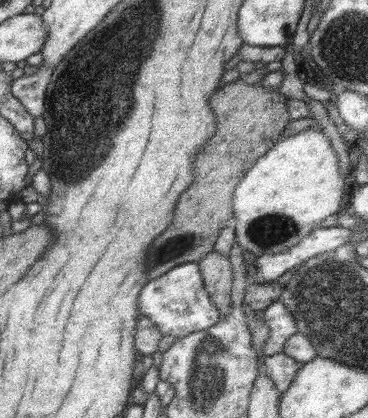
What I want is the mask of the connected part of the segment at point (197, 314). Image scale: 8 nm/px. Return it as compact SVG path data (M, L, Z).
M197 262L175 265L160 277L150 279L140 291L138 313L148 317L163 336L173 336L176 340L208 329L220 320L220 315L208 299Z

